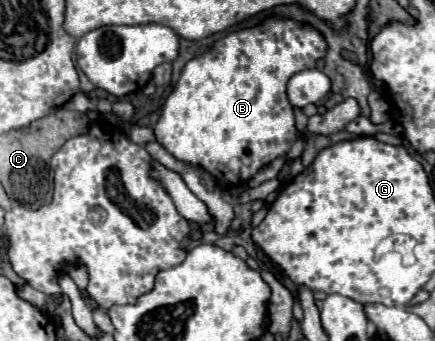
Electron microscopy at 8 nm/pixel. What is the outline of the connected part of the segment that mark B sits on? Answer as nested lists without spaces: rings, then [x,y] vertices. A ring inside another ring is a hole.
[[[266,18],[258,28],[246,28],[220,38],[208,54],[202,54],[184,66],[182,76],[166,98],[162,116],[154,126],[156,142],[176,160],[190,166],[202,166],[220,186],[248,182],[258,170],[286,154],[294,144],[298,130],[286,96],[286,82],[292,74],[314,68],[324,52],[326,42],[316,30],[282,18]]]

